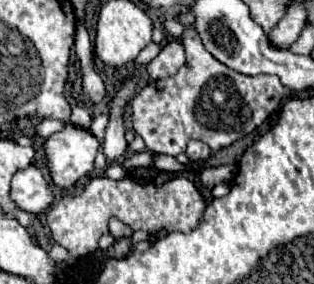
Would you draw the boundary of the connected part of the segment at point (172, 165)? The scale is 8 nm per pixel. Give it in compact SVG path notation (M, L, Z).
M153 153L153 165L161 171L173 171L173 173L179 173L179 169L181 169L181 173L189 173L189 169L191 169L187 165L181 165L175 157L159 155L159 153Z

